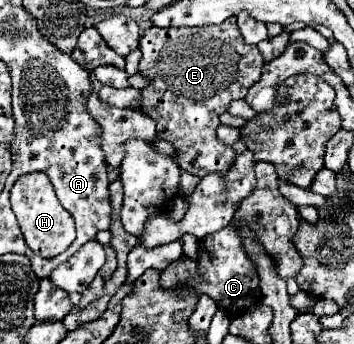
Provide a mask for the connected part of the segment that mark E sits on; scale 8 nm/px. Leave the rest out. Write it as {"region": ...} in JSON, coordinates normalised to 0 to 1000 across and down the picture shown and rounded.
{"region":[[[664,47],[636,58],[619,76],[579,76],[579,81],[449,81],[427,76],[393,116],[398,180],[393,215],[421,227],[421,250],[398,262],[398,326],[444,355],[444,407],[472,407],[494,430],[494,465],[511,494],[551,506],[562,517],[619,500],[647,500],[658,459],[669,453],[647,419],[630,419],[613,401],[619,337],[647,320],[647,302],[669,285],[692,285],[703,256],[737,227],[737,151],[726,134],[692,128],[681,87],[669,76]]]}

